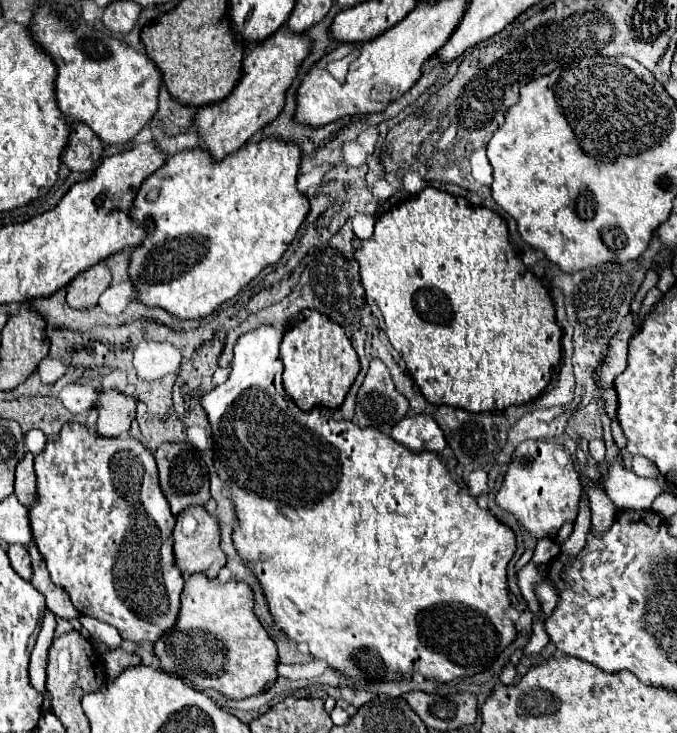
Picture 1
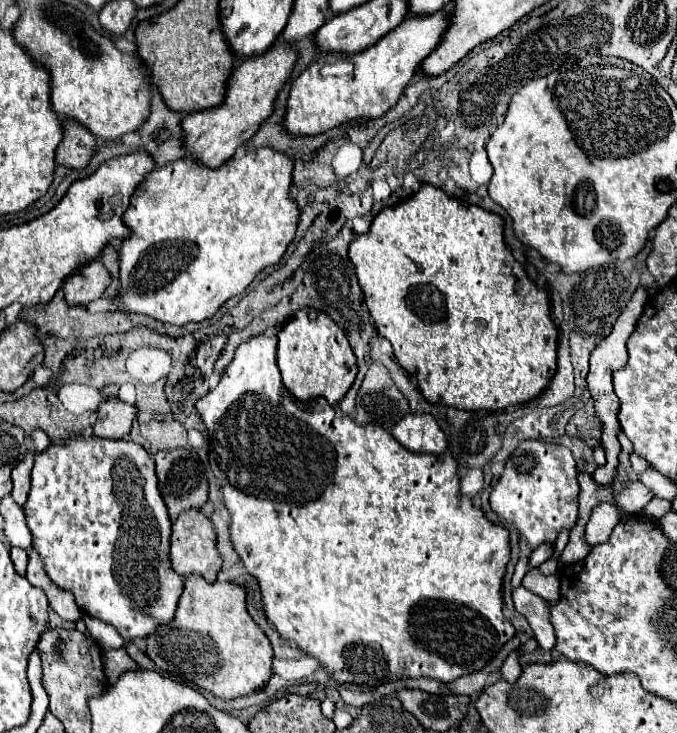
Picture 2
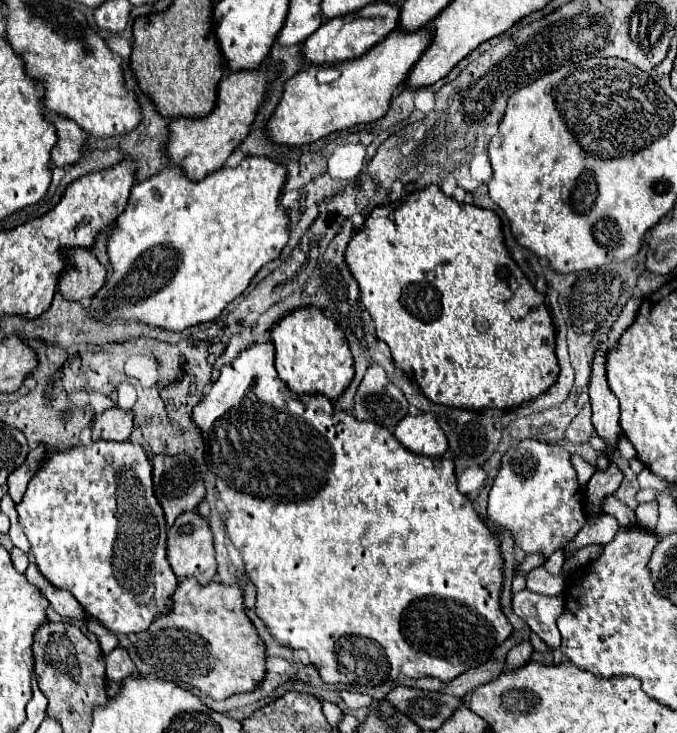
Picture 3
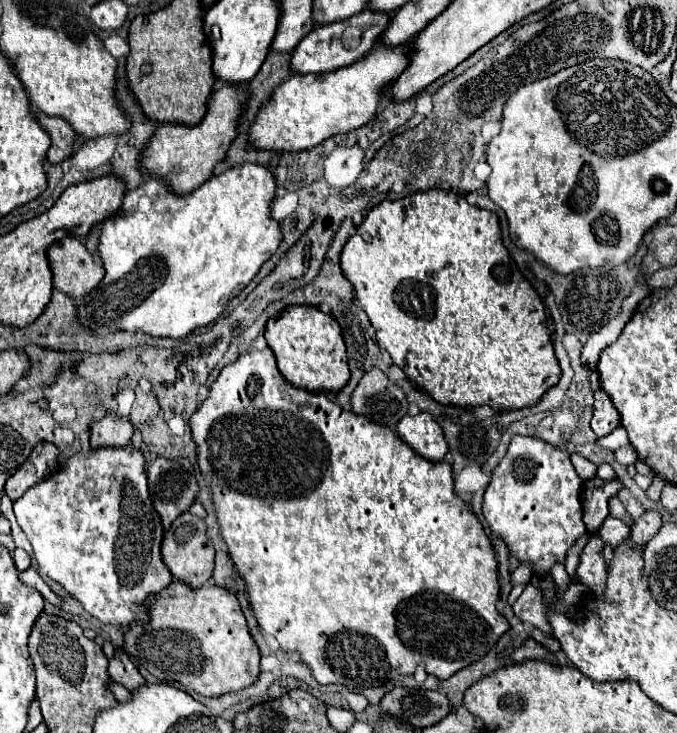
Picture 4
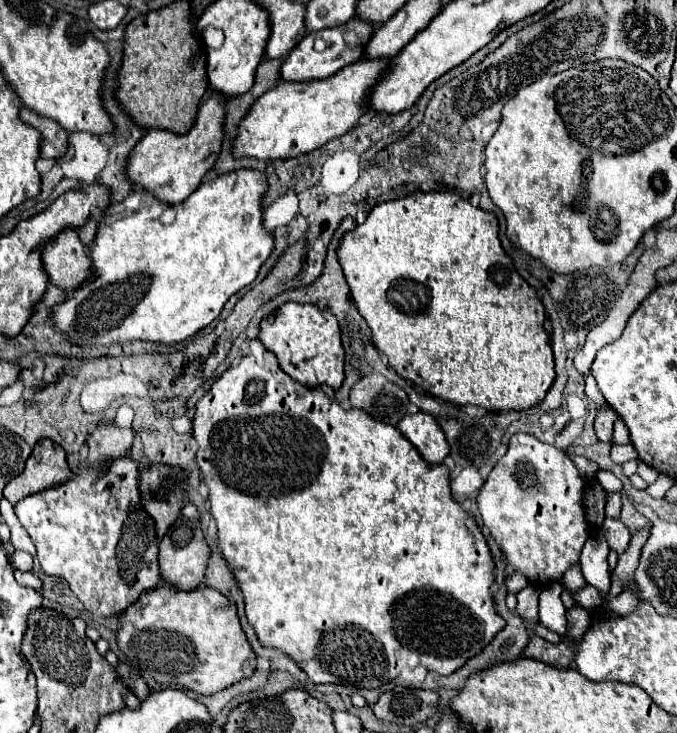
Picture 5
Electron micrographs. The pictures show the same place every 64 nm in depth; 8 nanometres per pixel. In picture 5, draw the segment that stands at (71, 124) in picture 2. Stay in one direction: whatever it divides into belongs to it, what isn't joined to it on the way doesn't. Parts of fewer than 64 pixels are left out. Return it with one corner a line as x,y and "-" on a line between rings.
20,108
20,120
36,128
42,136
40,140
40,158
60,158
68,148
68,132
50,118
38,116
28,108

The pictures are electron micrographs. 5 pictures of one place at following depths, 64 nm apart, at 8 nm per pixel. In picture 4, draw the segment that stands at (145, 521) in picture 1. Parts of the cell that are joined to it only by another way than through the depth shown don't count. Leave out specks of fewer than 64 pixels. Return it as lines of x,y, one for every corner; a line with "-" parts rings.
100,448
88,454
76,454
60,466
56,474
32,486
20,500
14,502
14,514
20,528
32,542
38,570
60,582
88,614
104,624
130,626
134,620
146,620
142,602
152,592
160,592
172,582
168,568
160,558
164,530
160,516
148,502
148,480
142,454
132,448

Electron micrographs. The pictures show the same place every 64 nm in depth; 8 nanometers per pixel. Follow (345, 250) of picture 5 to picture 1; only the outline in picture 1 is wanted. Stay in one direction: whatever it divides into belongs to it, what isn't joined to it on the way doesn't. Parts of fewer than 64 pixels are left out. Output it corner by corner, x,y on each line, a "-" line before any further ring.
426,186
404,204
394,206
390,212
382,214
376,220
372,238
360,242
360,248
356,250
354,258
360,264
360,280
366,290
366,304
370,306
372,314
378,318
380,330
386,332
392,348
402,356
408,374
416,380
420,392
428,402
448,404
464,408
468,412
502,411
512,404
526,404
538,398
550,384
552,374
560,362
560,338
562,338
562,330
554,320
554,304
548,296
548,290
540,286
534,274
522,264
522,260
512,250
508,242
506,222
496,212
484,206
472,206
464,198
452,196
434,186

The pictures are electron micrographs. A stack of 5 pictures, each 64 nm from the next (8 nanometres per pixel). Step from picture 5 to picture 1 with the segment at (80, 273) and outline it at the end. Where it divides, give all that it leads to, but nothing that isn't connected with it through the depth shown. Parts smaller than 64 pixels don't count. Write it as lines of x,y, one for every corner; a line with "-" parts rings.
104,262
94,264
82,276
76,276
66,286
66,302
72,308
90,308
98,304
100,294
110,286
110,270

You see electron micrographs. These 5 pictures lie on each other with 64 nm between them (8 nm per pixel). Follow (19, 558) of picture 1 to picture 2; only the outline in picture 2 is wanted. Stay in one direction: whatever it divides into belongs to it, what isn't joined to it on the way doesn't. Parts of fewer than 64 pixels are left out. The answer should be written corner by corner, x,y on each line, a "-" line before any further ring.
12,548
10,550
10,556
12,556
12,562
14,562
14,568
18,574
26,574
26,564
28,564
28,554
26,550
20,550
20,548

